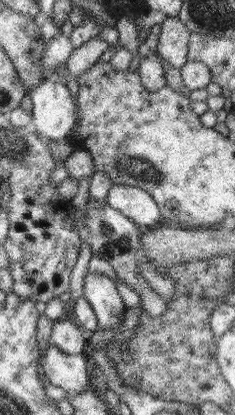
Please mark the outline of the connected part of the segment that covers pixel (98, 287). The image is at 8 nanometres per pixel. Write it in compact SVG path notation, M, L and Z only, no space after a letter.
M88 272L83 285L83 297L88 300L97 317L98 330L119 329L126 306L116 290L117 280L94 272Z

